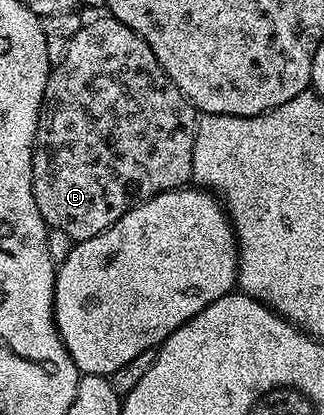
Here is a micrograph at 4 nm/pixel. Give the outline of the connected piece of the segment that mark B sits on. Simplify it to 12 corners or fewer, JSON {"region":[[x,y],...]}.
{"region":[[82,22],[33,143],[90,239],[193,178],[199,112],[127,25]]}

